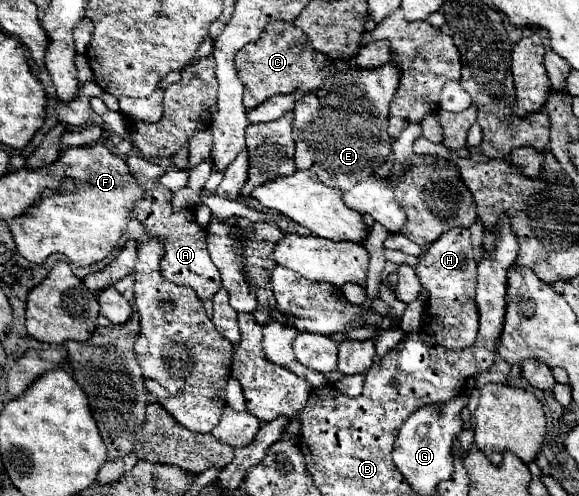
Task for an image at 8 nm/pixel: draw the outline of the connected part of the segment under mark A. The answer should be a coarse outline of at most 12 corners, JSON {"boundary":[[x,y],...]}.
{"boundary":[[128,156],[146,190],[134,216],[164,240],[160,274],[200,300],[220,288],[194,210],[170,210],[166,172]]}

